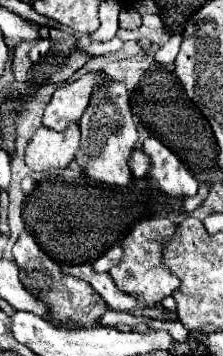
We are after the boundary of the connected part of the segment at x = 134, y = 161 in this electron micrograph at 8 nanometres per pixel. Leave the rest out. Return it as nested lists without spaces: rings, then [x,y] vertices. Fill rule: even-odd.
[[[136,148],[130,156],[130,169],[135,179],[144,179],[148,174],[148,158],[142,154],[140,148]]]

